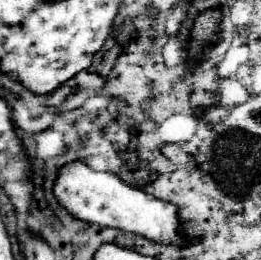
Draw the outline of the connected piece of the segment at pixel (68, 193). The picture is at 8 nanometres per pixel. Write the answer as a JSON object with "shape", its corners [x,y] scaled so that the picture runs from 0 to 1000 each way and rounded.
{"shape":[[[276,619],[238,642],[207,712],[207,742],[238,796],[253,796],[268,827],[314,850],[552,904],[598,935],[705,935],[705,912],[682,896],[690,850],[674,827],[674,788],[613,773],[536,727],[513,727],[414,658],[352,658],[322,619]]]}

